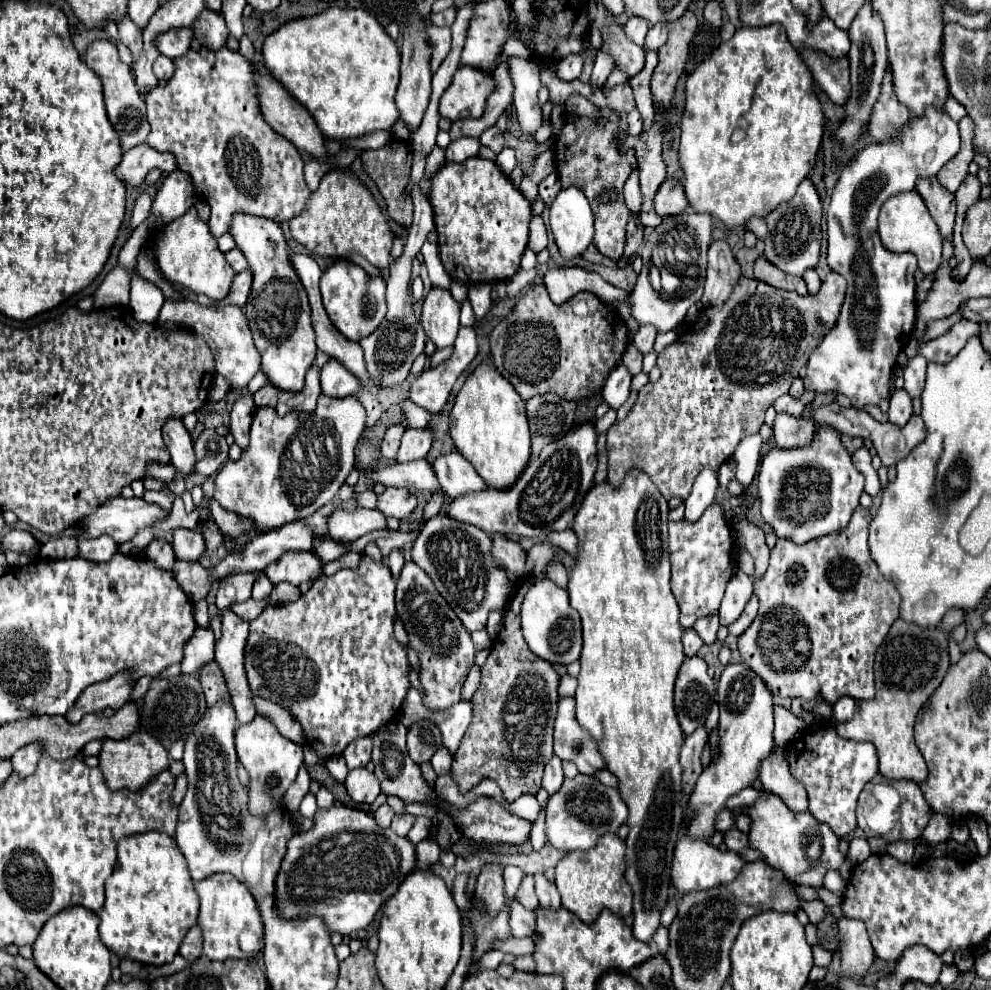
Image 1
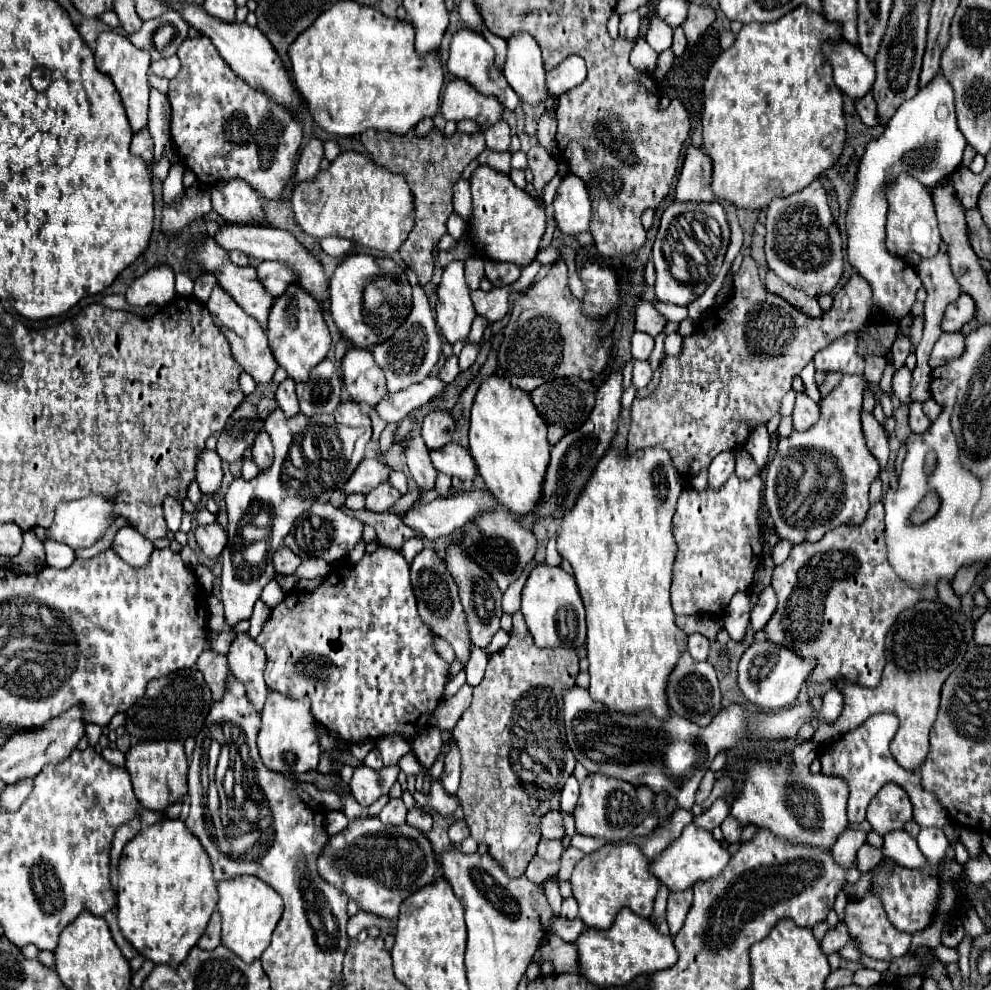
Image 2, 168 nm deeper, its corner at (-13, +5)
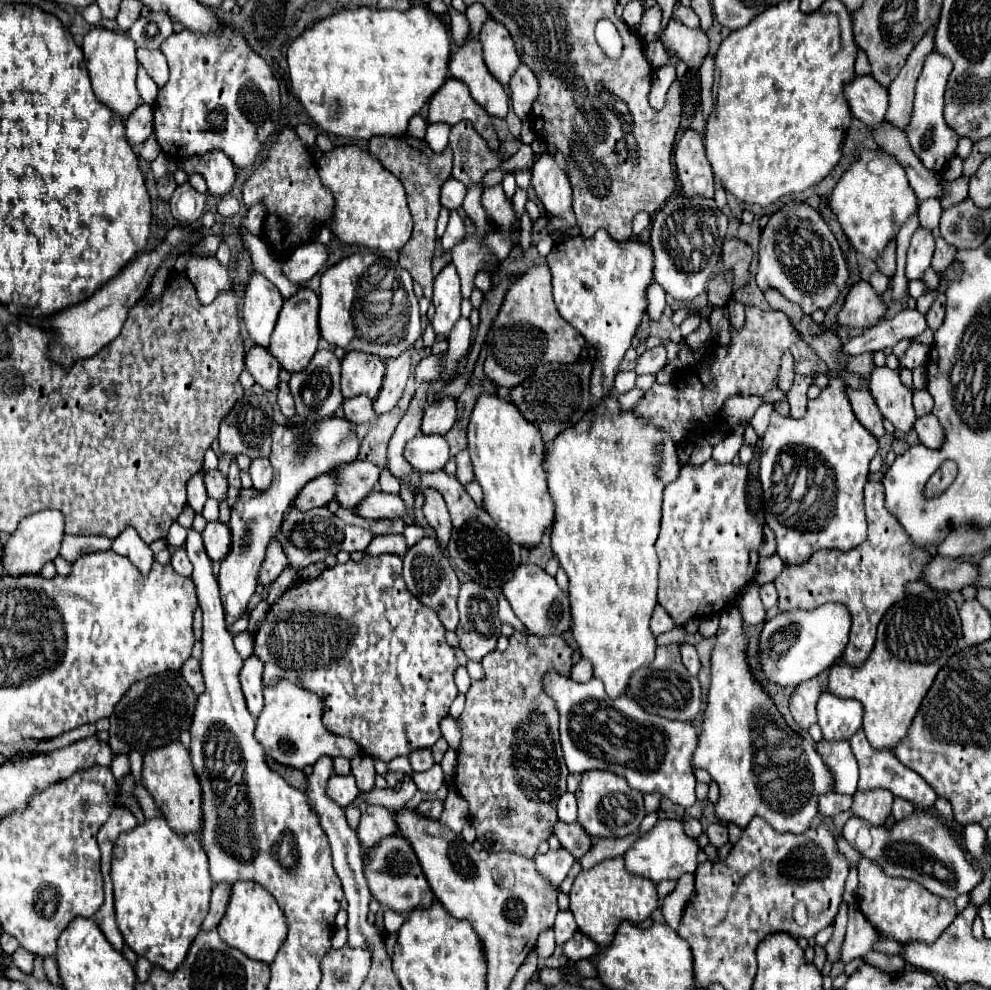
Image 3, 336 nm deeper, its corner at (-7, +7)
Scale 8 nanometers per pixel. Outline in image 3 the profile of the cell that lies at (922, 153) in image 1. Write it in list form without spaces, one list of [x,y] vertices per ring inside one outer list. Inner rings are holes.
[[[937,50],[927,54],[923,72],[917,82],[913,118],[909,122],[909,128],[905,130],[907,140],[913,148],[913,152],[917,154],[917,158],[925,164],[925,168],[931,168],[933,172],[941,172],[947,166],[947,162],[955,156],[955,148],[957,148],[957,140],[959,140],[959,136],[947,126],[945,116],[943,116],[943,92],[945,92],[951,70],[953,70],[953,64],[947,56],[941,56]]]

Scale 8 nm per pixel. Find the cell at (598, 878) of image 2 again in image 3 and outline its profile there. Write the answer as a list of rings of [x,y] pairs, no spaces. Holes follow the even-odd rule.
[[[617,856],[611,860],[603,860],[601,864],[581,872],[575,878],[569,910],[573,912],[577,926],[585,936],[589,936],[599,946],[609,946],[621,922],[643,922],[653,914],[657,906],[659,898],[655,884],[649,880],[641,880],[641,876],[629,876],[629,872],[625,872],[625,862],[621,860],[621,856]]]

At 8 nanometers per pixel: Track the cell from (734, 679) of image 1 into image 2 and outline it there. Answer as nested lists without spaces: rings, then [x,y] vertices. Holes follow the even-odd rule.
[[[759,642],[751,644],[741,656],[737,682],[749,704],[755,704],[759,710],[781,710],[791,706],[791,702],[797,698],[811,668],[813,662],[797,658],[797,654],[793,654],[791,650],[781,646],[775,648],[769,642]]]

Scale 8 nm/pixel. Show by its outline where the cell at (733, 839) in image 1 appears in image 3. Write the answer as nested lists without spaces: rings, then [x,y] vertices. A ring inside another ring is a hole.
[[[715,822],[707,828],[707,836],[715,848],[721,848],[723,844],[727,844],[727,826],[721,822]]]

